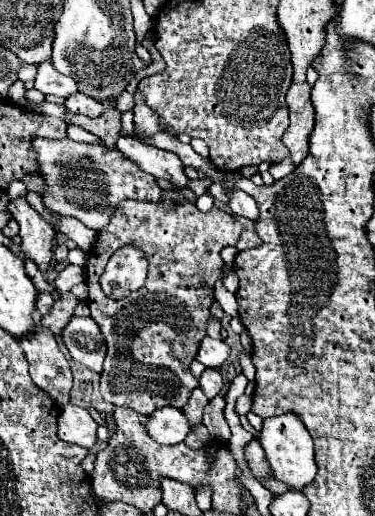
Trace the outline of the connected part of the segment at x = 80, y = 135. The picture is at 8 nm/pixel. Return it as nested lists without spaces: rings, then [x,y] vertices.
[[[69,124],[69,138],[75,140],[75,142],[84,142],[84,143],[96,143],[101,142],[100,138],[83,130],[83,128],[77,128],[73,124]]]

